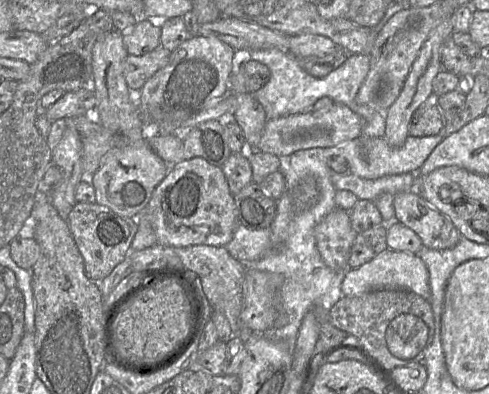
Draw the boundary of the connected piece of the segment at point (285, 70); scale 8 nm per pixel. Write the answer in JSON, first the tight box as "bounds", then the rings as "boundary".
{"bounds":[236,48,386,138],"boundary":[[[278,48],[256,49],[236,52],[237,63],[250,57],[266,65],[270,70],[270,78],[254,95],[258,103],[267,111],[267,119],[312,111],[317,100],[329,97],[334,102],[342,103],[364,120],[363,135],[371,138],[385,138],[386,111],[372,109],[356,102],[356,95],[369,71],[367,54],[352,53],[340,67],[323,78],[308,74],[300,65],[299,59]]]}

